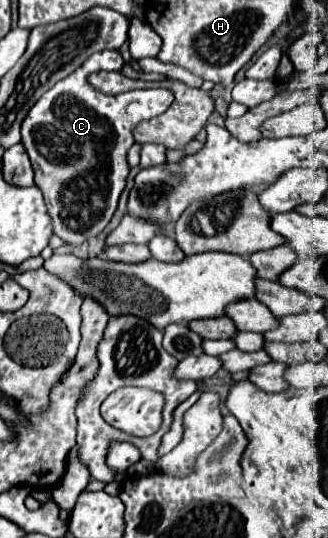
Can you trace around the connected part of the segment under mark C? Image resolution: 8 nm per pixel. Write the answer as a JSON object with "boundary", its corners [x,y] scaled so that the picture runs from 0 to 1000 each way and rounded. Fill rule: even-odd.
{"boundary":[[[299,95],[274,102],[250,125],[238,125],[226,136],[213,136],[201,147],[177,151],[152,169],[140,169],[110,195],[85,206],[73,229],[67,229],[67,270],[98,299],[104,310],[104,340],[134,362],[134,377],[146,385],[146,400],[159,407],[159,429],[177,437],[201,455],[244,455],[268,448],[274,441],[293,441],[341,407],[360,370],[384,348],[384,329],[396,322],[396,310],[384,303],[384,284],[409,270],[402,240],[427,225],[463,221],[488,210],[500,210],[524,188],[530,177],[512,165],[427,165],[427,169],[390,169],[378,177],[317,177],[268,158],[262,143],[293,132],[335,132],[366,128],[378,121],[378,110],[360,95]]]}

